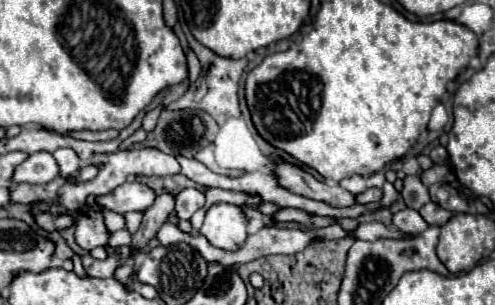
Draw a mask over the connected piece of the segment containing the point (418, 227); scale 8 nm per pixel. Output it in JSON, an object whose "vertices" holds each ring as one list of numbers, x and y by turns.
{"vertices":[[402,209,402,211,394,213,392,225,408,235,418,235,428,229,428,223,422,219,422,215,416,209]]}

